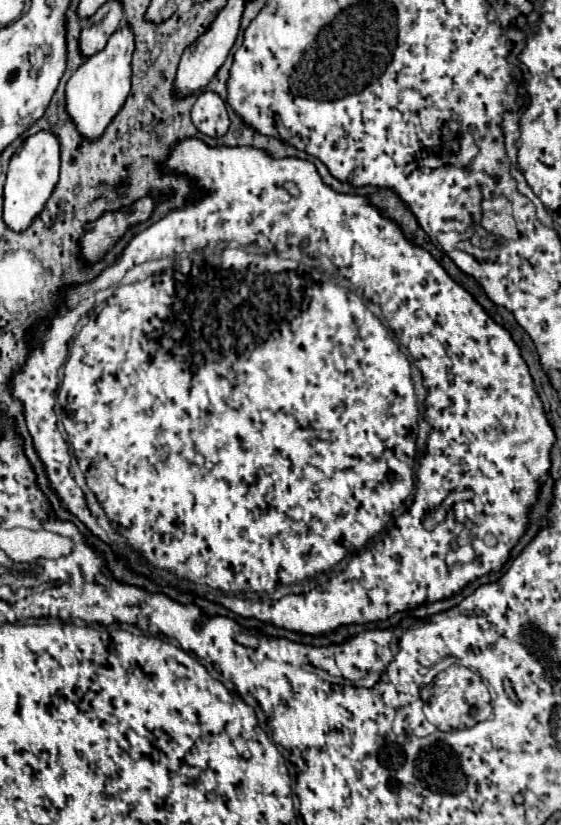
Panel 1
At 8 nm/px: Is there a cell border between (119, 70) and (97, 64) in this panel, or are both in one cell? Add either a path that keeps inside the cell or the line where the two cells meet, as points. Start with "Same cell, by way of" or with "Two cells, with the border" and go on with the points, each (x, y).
Same cell, by way of (108, 67)

